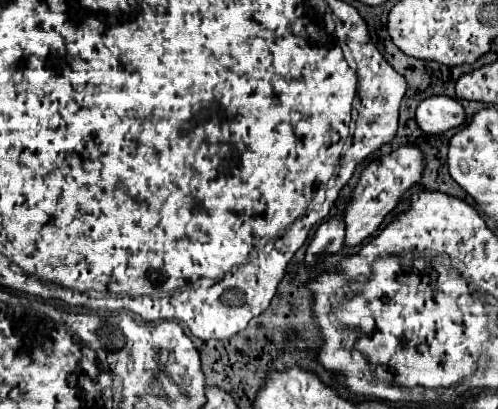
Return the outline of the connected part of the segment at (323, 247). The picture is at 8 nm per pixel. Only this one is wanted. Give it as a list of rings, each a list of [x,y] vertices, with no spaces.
[[[336,214],[330,216],[326,222],[320,224],[320,228],[316,230],[310,248],[306,250],[306,262],[312,260],[312,256],[326,252],[326,254],[334,254],[344,246],[344,236],[346,236],[346,228],[344,228],[344,214]]]

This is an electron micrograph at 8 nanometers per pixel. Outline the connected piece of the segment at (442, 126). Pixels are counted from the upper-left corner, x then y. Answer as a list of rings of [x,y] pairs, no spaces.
[[[428,96],[416,108],[416,122],[426,134],[442,134],[464,122],[464,110],[456,98]]]

